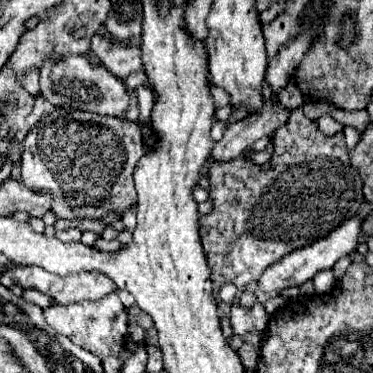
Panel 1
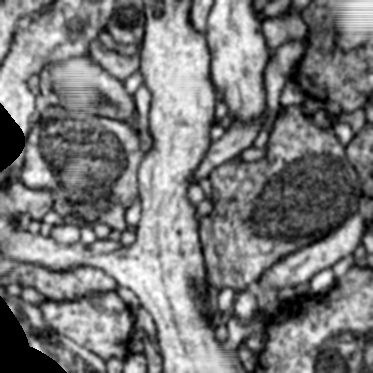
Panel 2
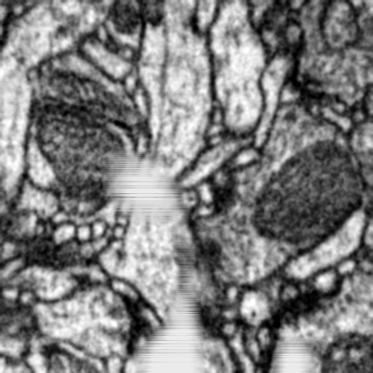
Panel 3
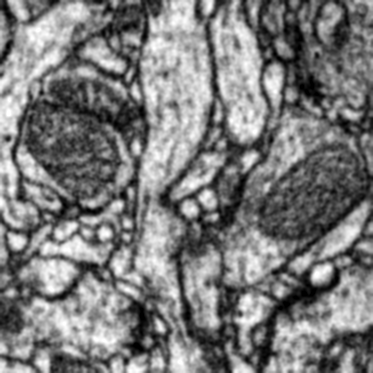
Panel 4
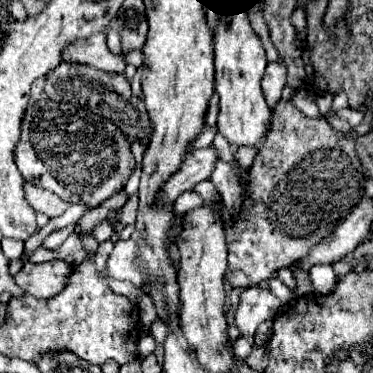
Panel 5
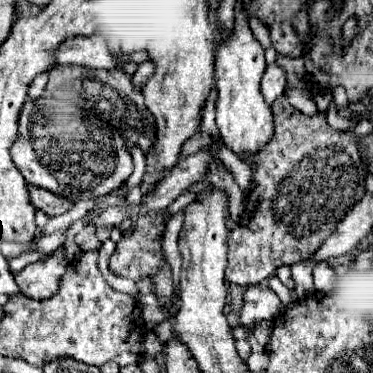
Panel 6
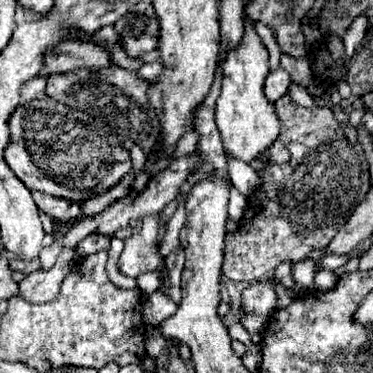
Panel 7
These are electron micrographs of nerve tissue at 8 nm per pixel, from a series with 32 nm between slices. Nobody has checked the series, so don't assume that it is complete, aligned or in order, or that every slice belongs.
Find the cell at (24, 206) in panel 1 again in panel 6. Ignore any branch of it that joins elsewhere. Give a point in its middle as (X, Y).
(53, 205)

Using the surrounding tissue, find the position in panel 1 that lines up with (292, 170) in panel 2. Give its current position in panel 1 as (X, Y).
(296, 171)

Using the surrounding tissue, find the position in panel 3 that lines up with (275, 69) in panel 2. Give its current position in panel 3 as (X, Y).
(273, 74)

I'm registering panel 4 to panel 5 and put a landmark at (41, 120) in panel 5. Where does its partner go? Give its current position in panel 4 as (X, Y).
(37, 121)

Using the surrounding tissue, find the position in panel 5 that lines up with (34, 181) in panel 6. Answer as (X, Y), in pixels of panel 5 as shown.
(34, 181)

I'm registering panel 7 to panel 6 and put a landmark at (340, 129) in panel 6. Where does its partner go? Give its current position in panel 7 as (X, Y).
(344, 124)

